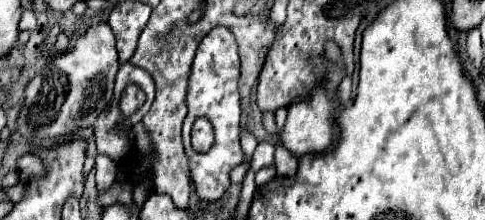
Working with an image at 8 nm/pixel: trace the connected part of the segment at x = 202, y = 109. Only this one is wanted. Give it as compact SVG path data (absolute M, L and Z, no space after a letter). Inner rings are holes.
M214 27L200 43L186 93L188 115L182 125L184 149L190 159L190 173L200 199L218 201L226 189L230 187L230 171L244 161L240 149L240 93L238 93L238 77L240 77L240 59L238 45L230 29ZM196 117L206 117L214 127L214 145L208 153L196 153L190 145L190 129Z

